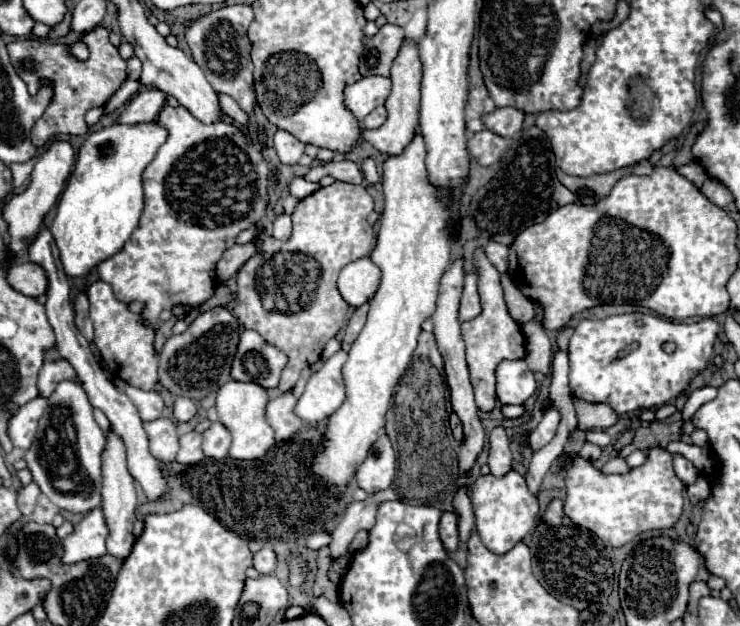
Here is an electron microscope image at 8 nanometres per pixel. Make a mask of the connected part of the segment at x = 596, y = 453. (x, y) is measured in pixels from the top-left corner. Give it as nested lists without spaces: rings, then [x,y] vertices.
[[[587,441],[587,443],[583,445],[583,449],[579,451],[579,455],[581,455],[583,459],[587,459],[587,461],[595,461],[595,459],[601,457],[601,451],[603,451],[603,449],[601,449],[599,445],[593,445],[593,443]]]

